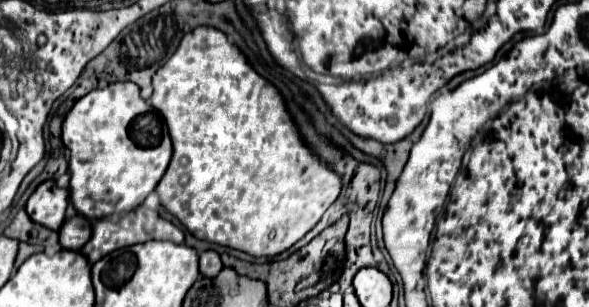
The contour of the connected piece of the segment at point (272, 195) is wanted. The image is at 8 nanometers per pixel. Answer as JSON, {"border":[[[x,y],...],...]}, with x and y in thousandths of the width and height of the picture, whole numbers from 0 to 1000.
{"border":[[[333,88],[329,101],[316,107],[299,160],[299,173],[261,238],[258,251],[258,283],[261,303],[255,316],[255,342],[275,368],[282,407],[285,407],[285,433],[292,446],[292,472],[295,472],[295,498],[292,498],[292,524],[275,577],[275,590],[265,609],[265,629],[272,642],[275,674],[292,694],[329,772],[353,785],[353,792],[367,792],[377,805],[390,805],[390,811],[404,811],[414,818],[428,837],[469,837],[479,818],[486,818],[489,805],[496,805],[506,779],[513,779],[550,700],[550,687],[574,648],[577,609],[581,609],[581,583],[557,550],[543,511],[537,511],[513,459],[506,420],[499,414],[486,342],[475,316],[475,303],[469,296],[469,283],[462,283],[455,264],[448,264],[418,199],[418,186],[384,127],[384,114],[363,88]]]}

